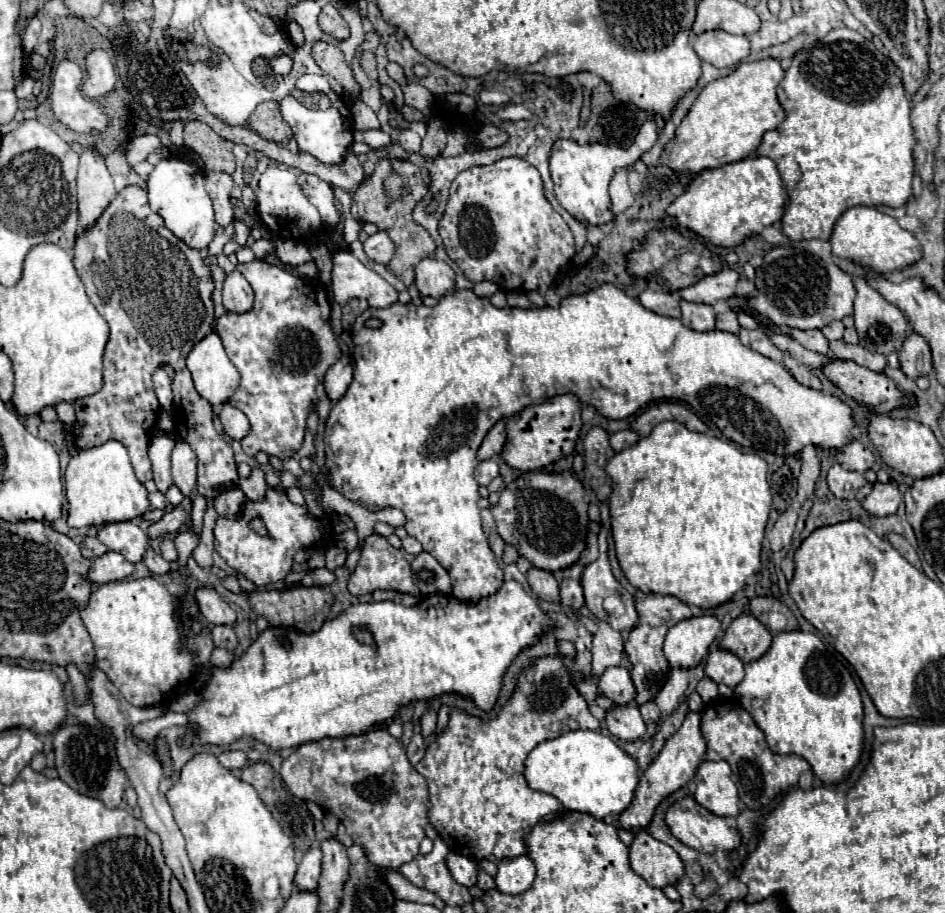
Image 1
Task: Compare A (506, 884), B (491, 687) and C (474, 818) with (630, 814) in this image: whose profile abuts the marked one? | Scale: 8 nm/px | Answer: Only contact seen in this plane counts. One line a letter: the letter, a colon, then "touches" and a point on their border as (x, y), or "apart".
A: apart
B: apart
C: apart

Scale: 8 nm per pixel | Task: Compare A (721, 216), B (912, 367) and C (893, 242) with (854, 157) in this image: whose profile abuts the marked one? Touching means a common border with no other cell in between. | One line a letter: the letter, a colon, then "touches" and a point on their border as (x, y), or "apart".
A: touches (781, 180)
B: apart
C: touches (846, 210)

